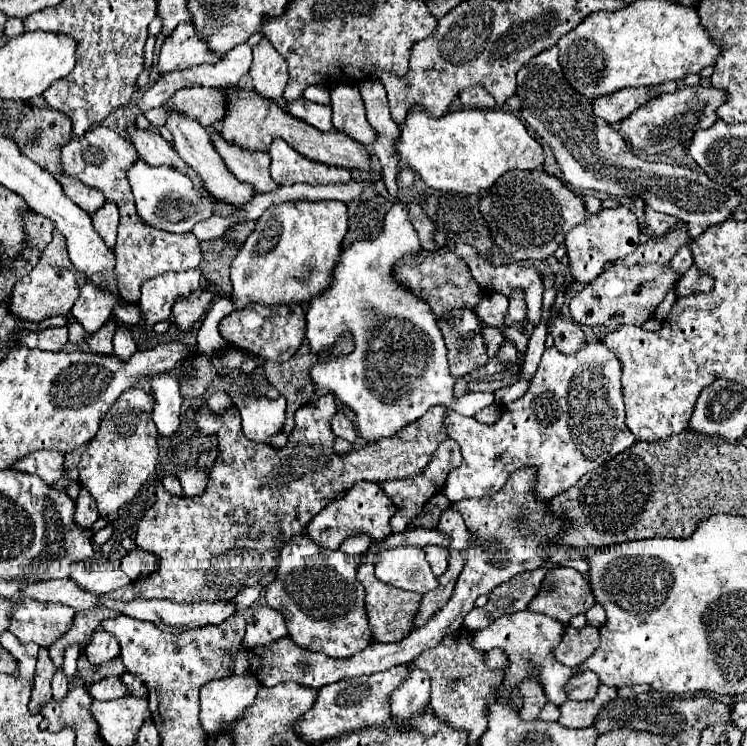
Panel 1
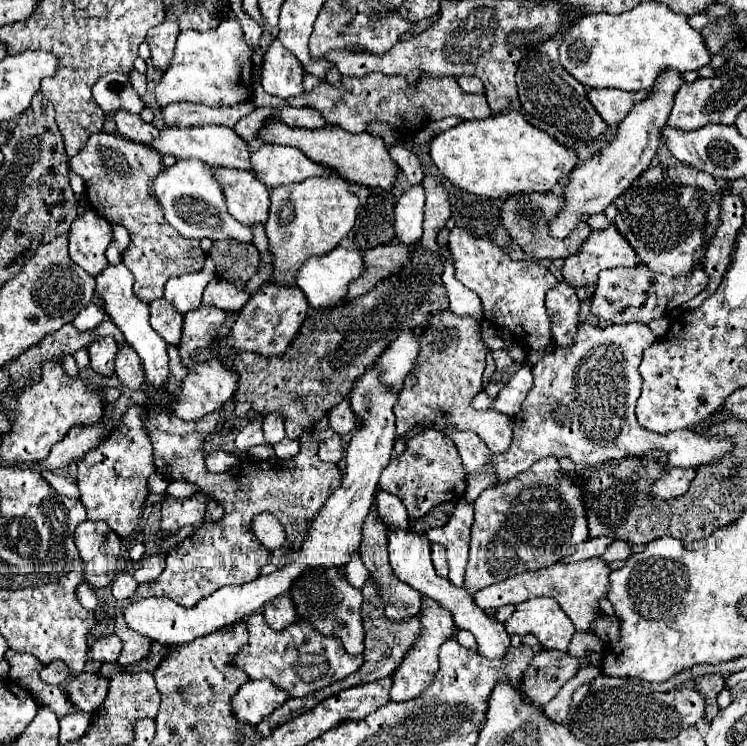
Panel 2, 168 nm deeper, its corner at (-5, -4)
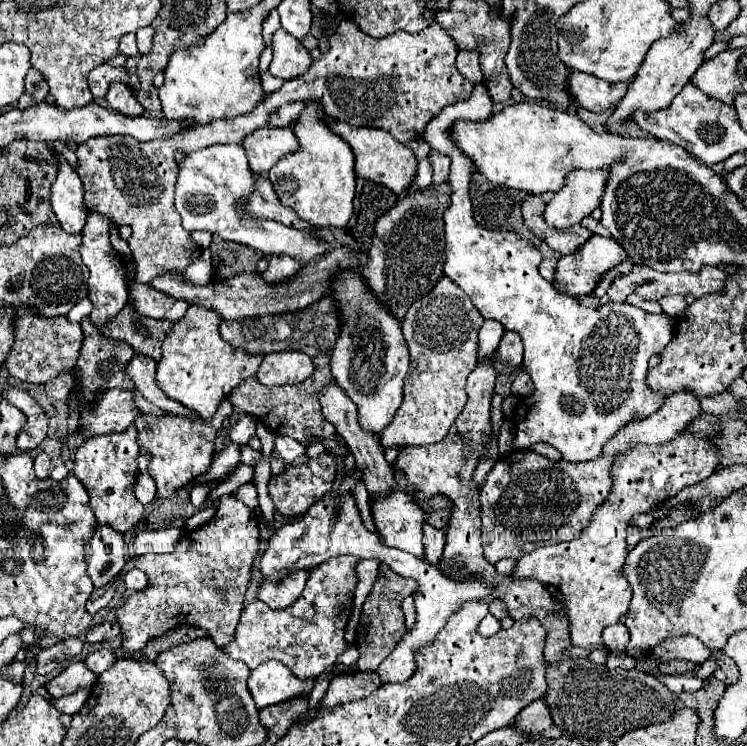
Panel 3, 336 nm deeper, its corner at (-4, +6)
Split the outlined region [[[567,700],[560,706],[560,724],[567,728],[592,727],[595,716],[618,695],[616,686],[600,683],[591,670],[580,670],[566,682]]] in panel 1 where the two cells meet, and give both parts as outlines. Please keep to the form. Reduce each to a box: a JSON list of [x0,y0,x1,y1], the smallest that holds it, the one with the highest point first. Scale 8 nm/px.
[[565,670,600,701],[560,683,617,729]]

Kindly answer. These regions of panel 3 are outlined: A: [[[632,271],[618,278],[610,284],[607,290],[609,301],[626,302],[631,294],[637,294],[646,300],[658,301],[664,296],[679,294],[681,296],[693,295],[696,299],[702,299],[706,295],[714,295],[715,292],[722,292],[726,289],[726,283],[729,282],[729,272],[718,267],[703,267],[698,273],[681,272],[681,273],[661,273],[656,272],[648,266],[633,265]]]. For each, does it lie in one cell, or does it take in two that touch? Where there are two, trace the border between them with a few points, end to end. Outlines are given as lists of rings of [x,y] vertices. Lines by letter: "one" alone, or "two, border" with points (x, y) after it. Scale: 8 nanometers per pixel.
A: one

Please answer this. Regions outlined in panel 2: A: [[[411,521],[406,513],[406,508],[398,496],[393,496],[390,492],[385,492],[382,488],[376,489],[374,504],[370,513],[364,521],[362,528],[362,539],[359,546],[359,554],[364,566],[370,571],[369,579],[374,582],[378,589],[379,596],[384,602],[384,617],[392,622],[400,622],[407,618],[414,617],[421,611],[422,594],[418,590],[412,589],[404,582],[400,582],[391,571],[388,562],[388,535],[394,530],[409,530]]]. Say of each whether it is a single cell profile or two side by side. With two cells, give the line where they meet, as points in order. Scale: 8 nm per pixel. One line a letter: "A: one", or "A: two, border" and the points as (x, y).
A: two, border (374, 504), (376, 518), (384, 526), (386, 533)

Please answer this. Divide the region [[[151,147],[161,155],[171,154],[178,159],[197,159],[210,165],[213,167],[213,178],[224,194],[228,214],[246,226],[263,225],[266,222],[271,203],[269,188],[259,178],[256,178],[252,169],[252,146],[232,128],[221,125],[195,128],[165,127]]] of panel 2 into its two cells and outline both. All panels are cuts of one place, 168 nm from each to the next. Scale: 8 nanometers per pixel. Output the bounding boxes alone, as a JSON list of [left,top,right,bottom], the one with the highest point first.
[[151,125,254,172],[213,167,270,226]]

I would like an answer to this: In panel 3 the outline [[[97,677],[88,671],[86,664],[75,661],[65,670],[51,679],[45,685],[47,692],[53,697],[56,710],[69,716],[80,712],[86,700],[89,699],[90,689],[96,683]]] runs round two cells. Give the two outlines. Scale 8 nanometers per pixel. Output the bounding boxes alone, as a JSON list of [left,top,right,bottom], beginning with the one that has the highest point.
[[45,661,97,698],[52,689,90,716]]

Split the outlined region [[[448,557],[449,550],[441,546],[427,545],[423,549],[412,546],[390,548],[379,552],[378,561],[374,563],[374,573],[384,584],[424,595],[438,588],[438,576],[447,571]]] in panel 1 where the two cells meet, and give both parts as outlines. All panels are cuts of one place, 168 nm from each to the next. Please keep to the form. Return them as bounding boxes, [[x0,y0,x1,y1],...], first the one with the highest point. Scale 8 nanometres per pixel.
[[423,545,449,576],[374,546,439,595]]

